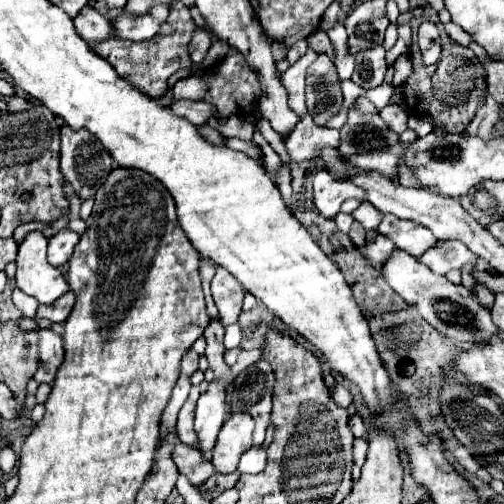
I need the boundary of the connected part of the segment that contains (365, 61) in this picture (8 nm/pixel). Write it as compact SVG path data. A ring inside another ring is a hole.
M374 46L370 50L360 50L356 54L356 70L352 74L352 82L362 88L376 88L384 82L386 60L384 46Z

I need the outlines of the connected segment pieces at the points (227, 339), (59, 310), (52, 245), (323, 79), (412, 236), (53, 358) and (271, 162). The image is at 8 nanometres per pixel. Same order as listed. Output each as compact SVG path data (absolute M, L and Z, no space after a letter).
M238 323L232 324L225 328L224 346L226 350L239 347L242 340L242 330Z
M68 290L66 294L62 294L62 296L60 296L58 300L54 300L52 304L40 306L38 312L36 312L36 316L38 316L38 318L46 318L46 320L50 320L50 322L62 324L62 322L68 318L72 306L74 306L74 292Z
M62 228L48 240L48 262L52 266L62 266L72 256L74 246L78 244L80 236L68 228Z
M320 52L306 72L306 106L318 126L326 126L326 122L342 110L344 96L340 86L342 80L332 58Z
M384 214L378 226L378 232L388 236L400 250L416 258L436 244L436 238L434 234L430 234L430 230L426 230L424 226L418 226L416 222L398 220L394 218L394 214Z
M38 328L38 352L40 352L40 362L38 370L34 374L36 382L48 382L52 384L58 366L64 360L64 348L62 348L62 338L52 332L52 328Z
M254 132L254 142L262 148L262 152L264 152L264 168L266 168L266 172L272 176L272 180L278 176L278 172L280 172L280 168L282 168L282 162L280 162L280 156L272 150L272 146L262 138L262 134L260 132Z

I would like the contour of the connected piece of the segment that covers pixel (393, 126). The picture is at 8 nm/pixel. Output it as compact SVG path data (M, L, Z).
M388 104L380 110L380 114L390 130L402 134L408 128L408 112L400 104Z

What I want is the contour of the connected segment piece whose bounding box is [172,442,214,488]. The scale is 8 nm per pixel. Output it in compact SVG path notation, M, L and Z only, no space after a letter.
M178 442L174 446L174 452L172 452L172 460L174 464L178 466L180 474L184 474L192 486L200 486L204 480L208 480L214 472L212 468L212 462L208 460L202 460L200 452L196 448L190 448L182 442Z

